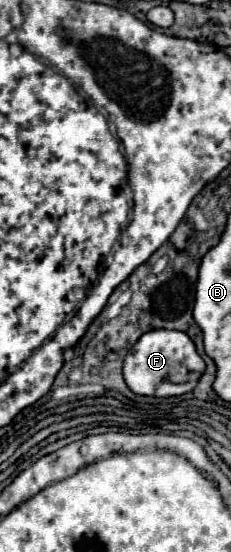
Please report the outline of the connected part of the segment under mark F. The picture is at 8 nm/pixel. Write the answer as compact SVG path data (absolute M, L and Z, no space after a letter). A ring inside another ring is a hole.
M151 330L145 332L137 344L127 352L123 376L135 394L143 396L179 396L191 392L205 372L205 362L199 356L193 340L179 330Z

